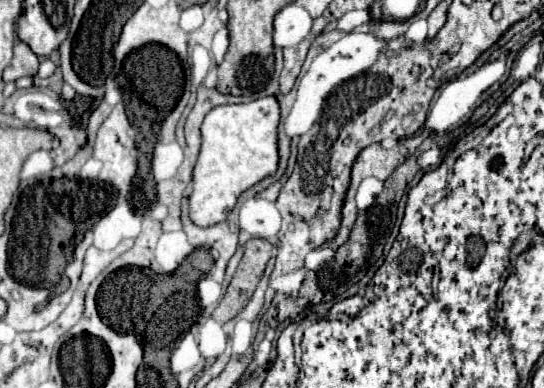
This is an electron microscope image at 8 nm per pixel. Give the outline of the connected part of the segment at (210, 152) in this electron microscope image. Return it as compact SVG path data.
M265 96L247 104L217 106L205 116L201 126L203 142L193 172L193 192L189 196L189 216L197 226L223 222L245 190L277 172L279 116L279 102L275 96Z

